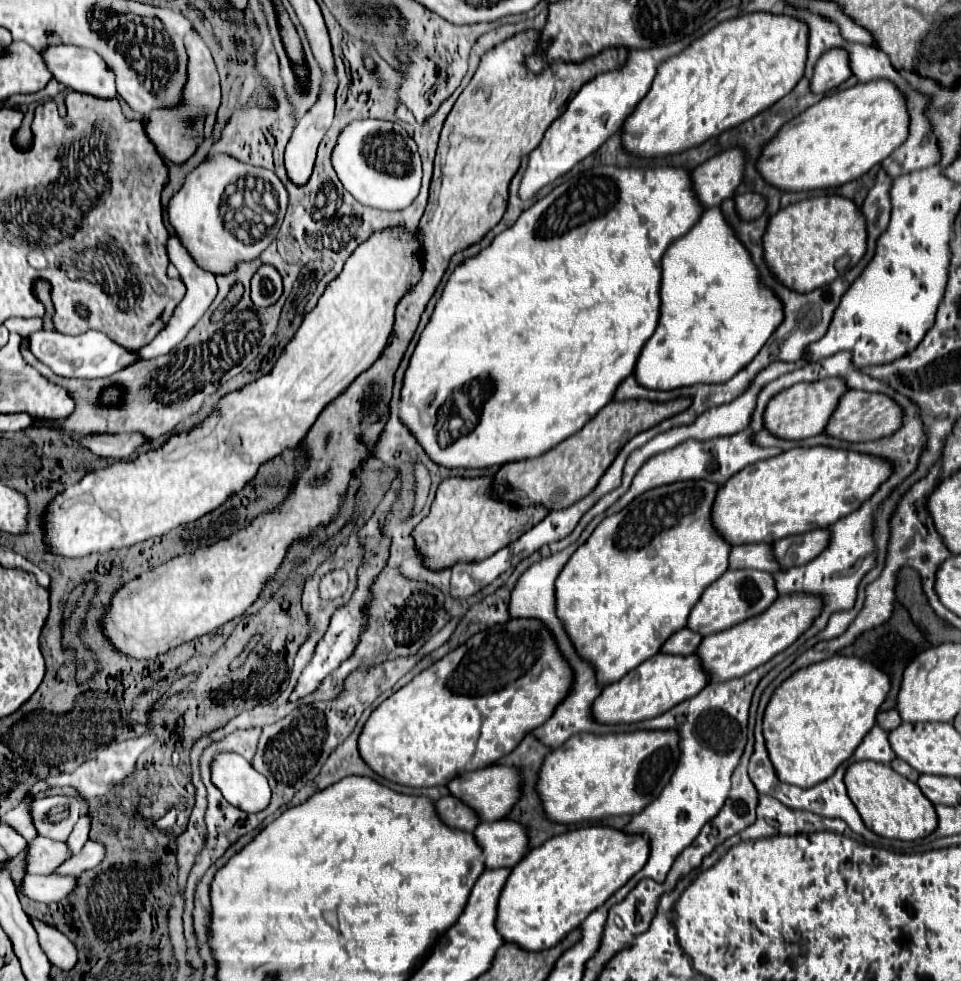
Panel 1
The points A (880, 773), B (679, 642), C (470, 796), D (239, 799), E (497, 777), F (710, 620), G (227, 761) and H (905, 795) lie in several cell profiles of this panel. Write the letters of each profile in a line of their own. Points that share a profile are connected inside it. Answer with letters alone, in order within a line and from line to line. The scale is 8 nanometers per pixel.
A H
B
C E
D G
F

